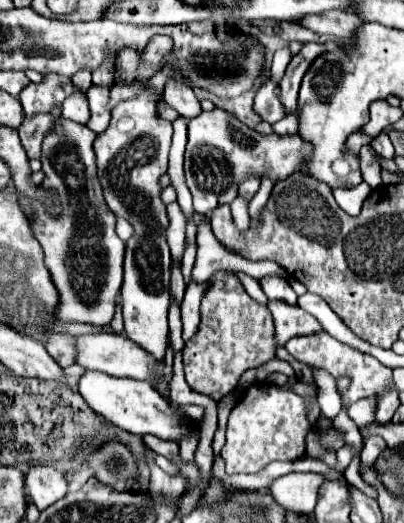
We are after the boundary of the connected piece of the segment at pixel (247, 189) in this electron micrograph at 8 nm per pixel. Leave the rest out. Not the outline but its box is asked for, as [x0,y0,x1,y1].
[239,174,259,200]

